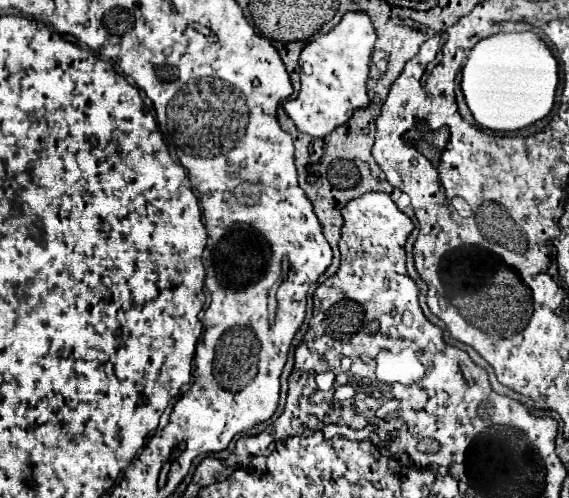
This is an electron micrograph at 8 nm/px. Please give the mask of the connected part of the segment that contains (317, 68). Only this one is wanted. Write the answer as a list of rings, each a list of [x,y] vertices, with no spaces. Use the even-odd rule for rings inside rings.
[[[346,12],[328,34],[304,46],[300,54],[302,90],[294,100],[282,104],[296,130],[314,138],[324,138],[348,122],[356,108],[364,108],[370,102],[366,82],[376,40],[376,28],[366,12]]]

